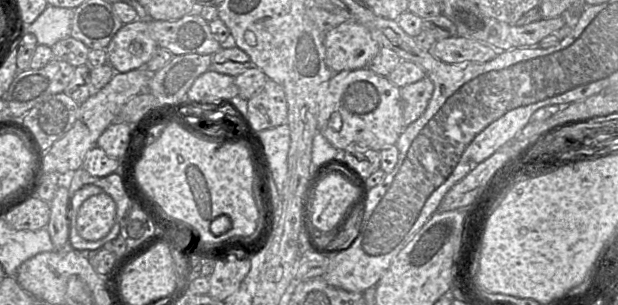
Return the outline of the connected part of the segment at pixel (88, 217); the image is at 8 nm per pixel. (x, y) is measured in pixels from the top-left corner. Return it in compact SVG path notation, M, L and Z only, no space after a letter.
M92 195L79 208L77 232L86 241L101 240L111 231L116 215L116 203L110 195Z

